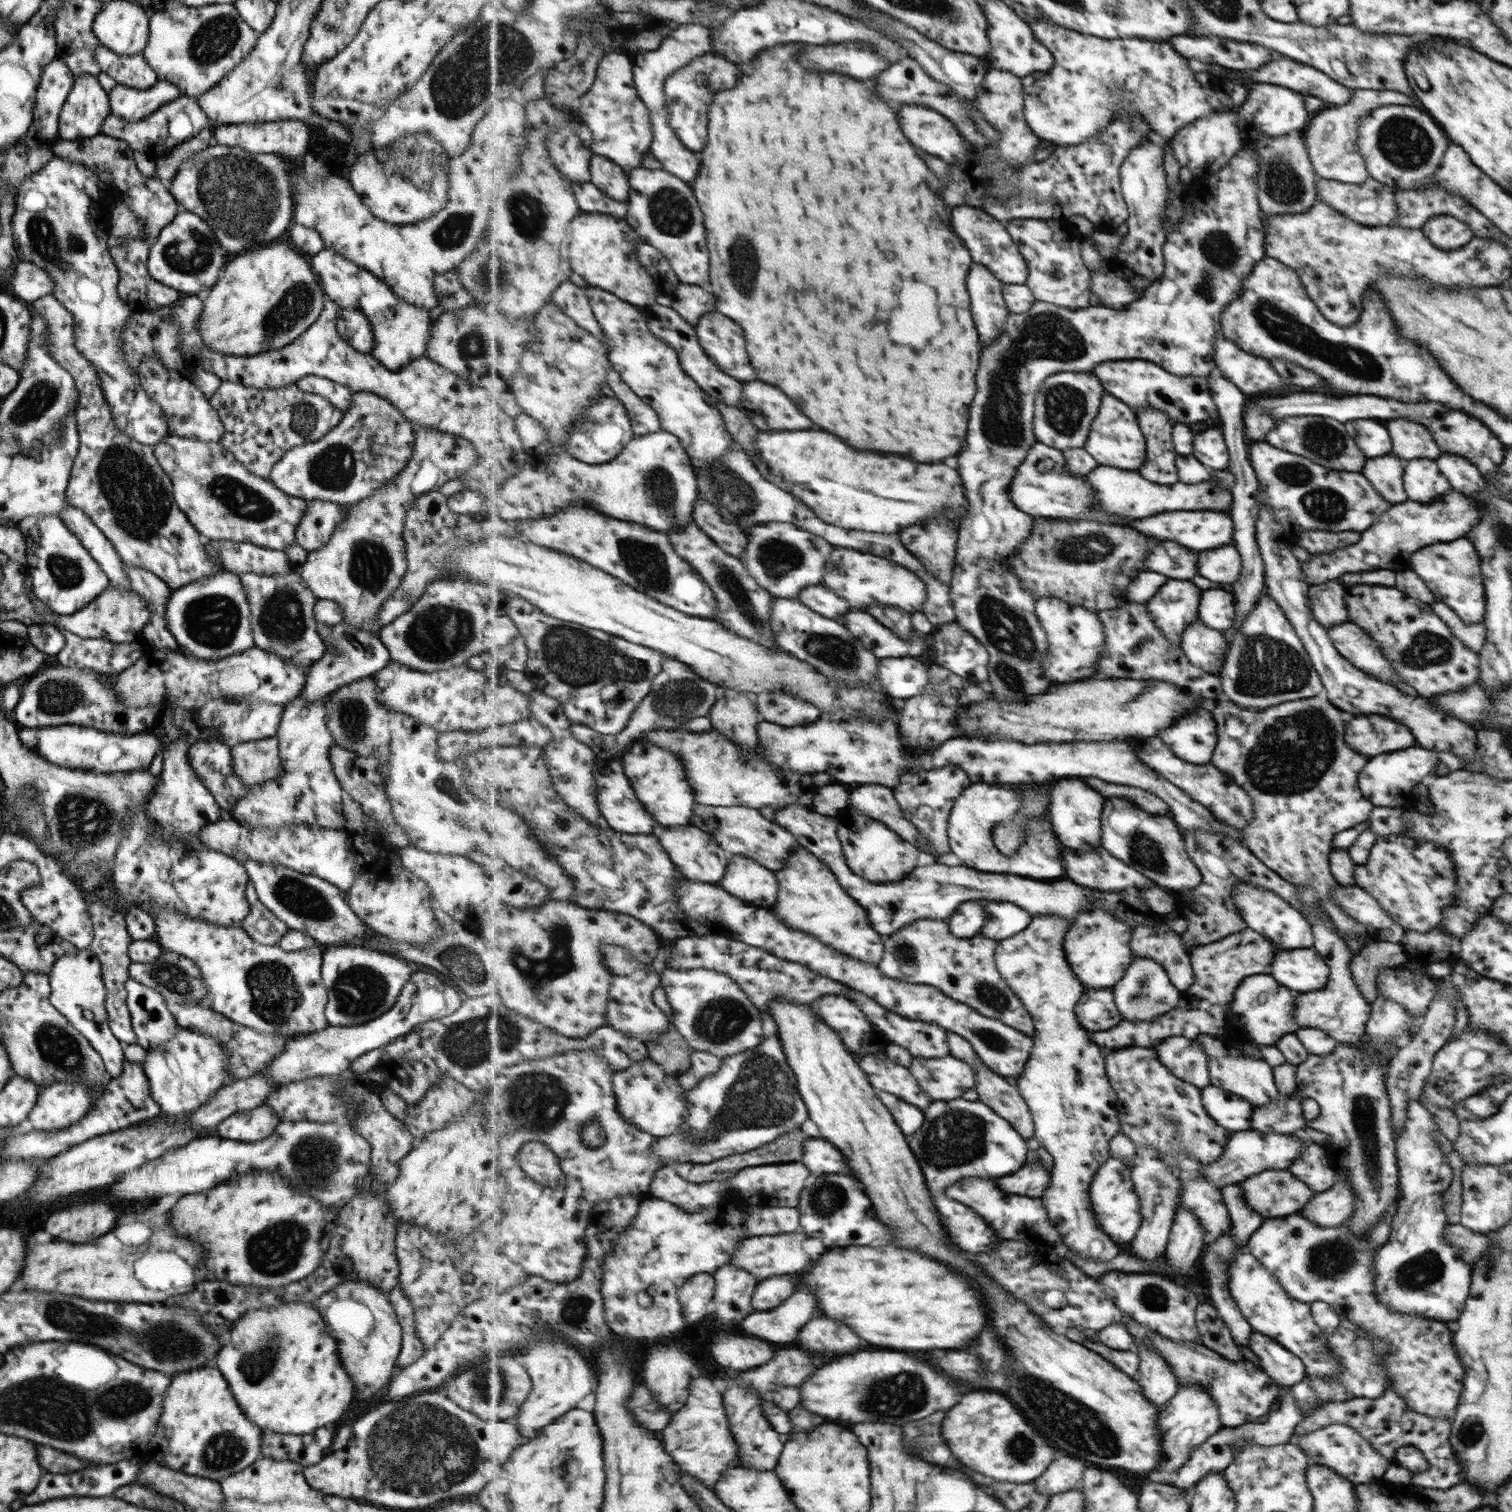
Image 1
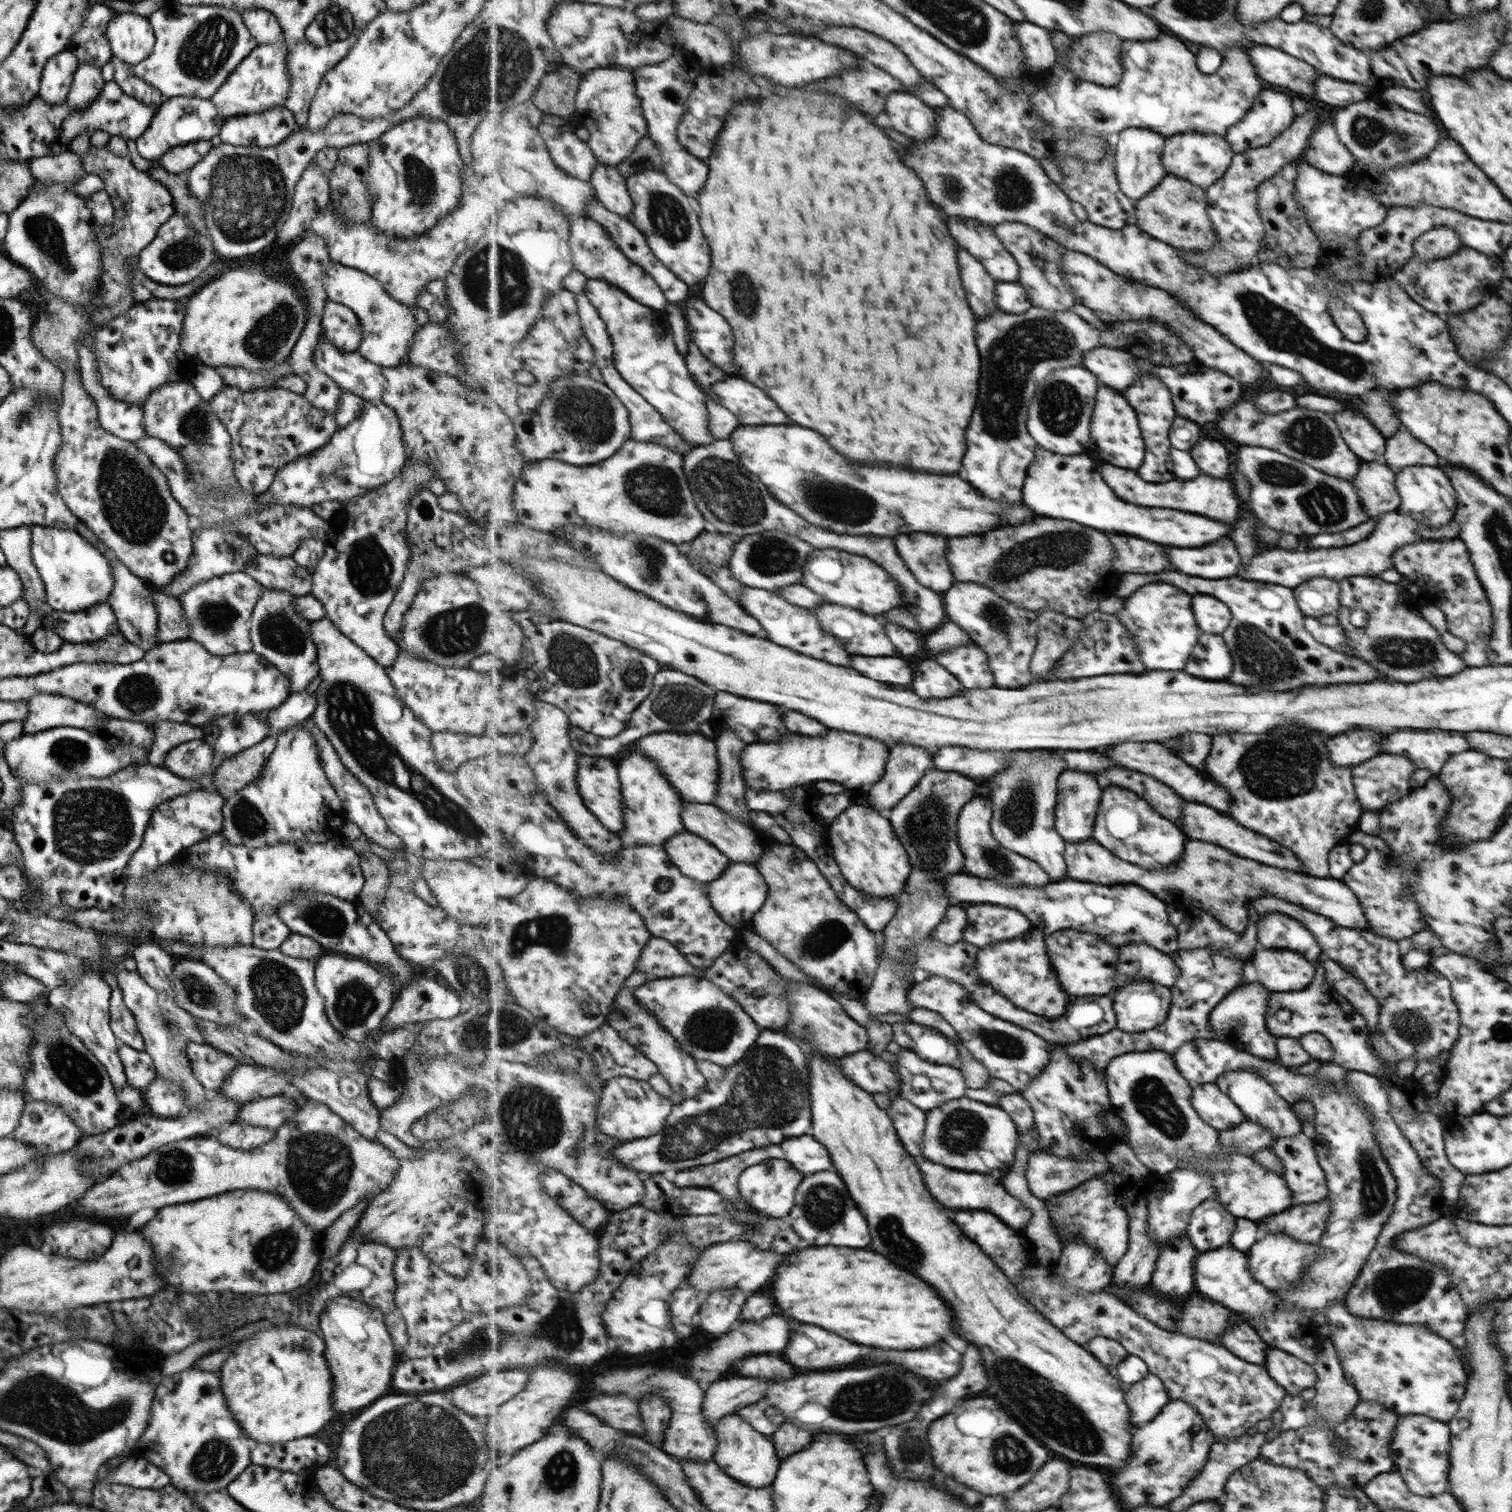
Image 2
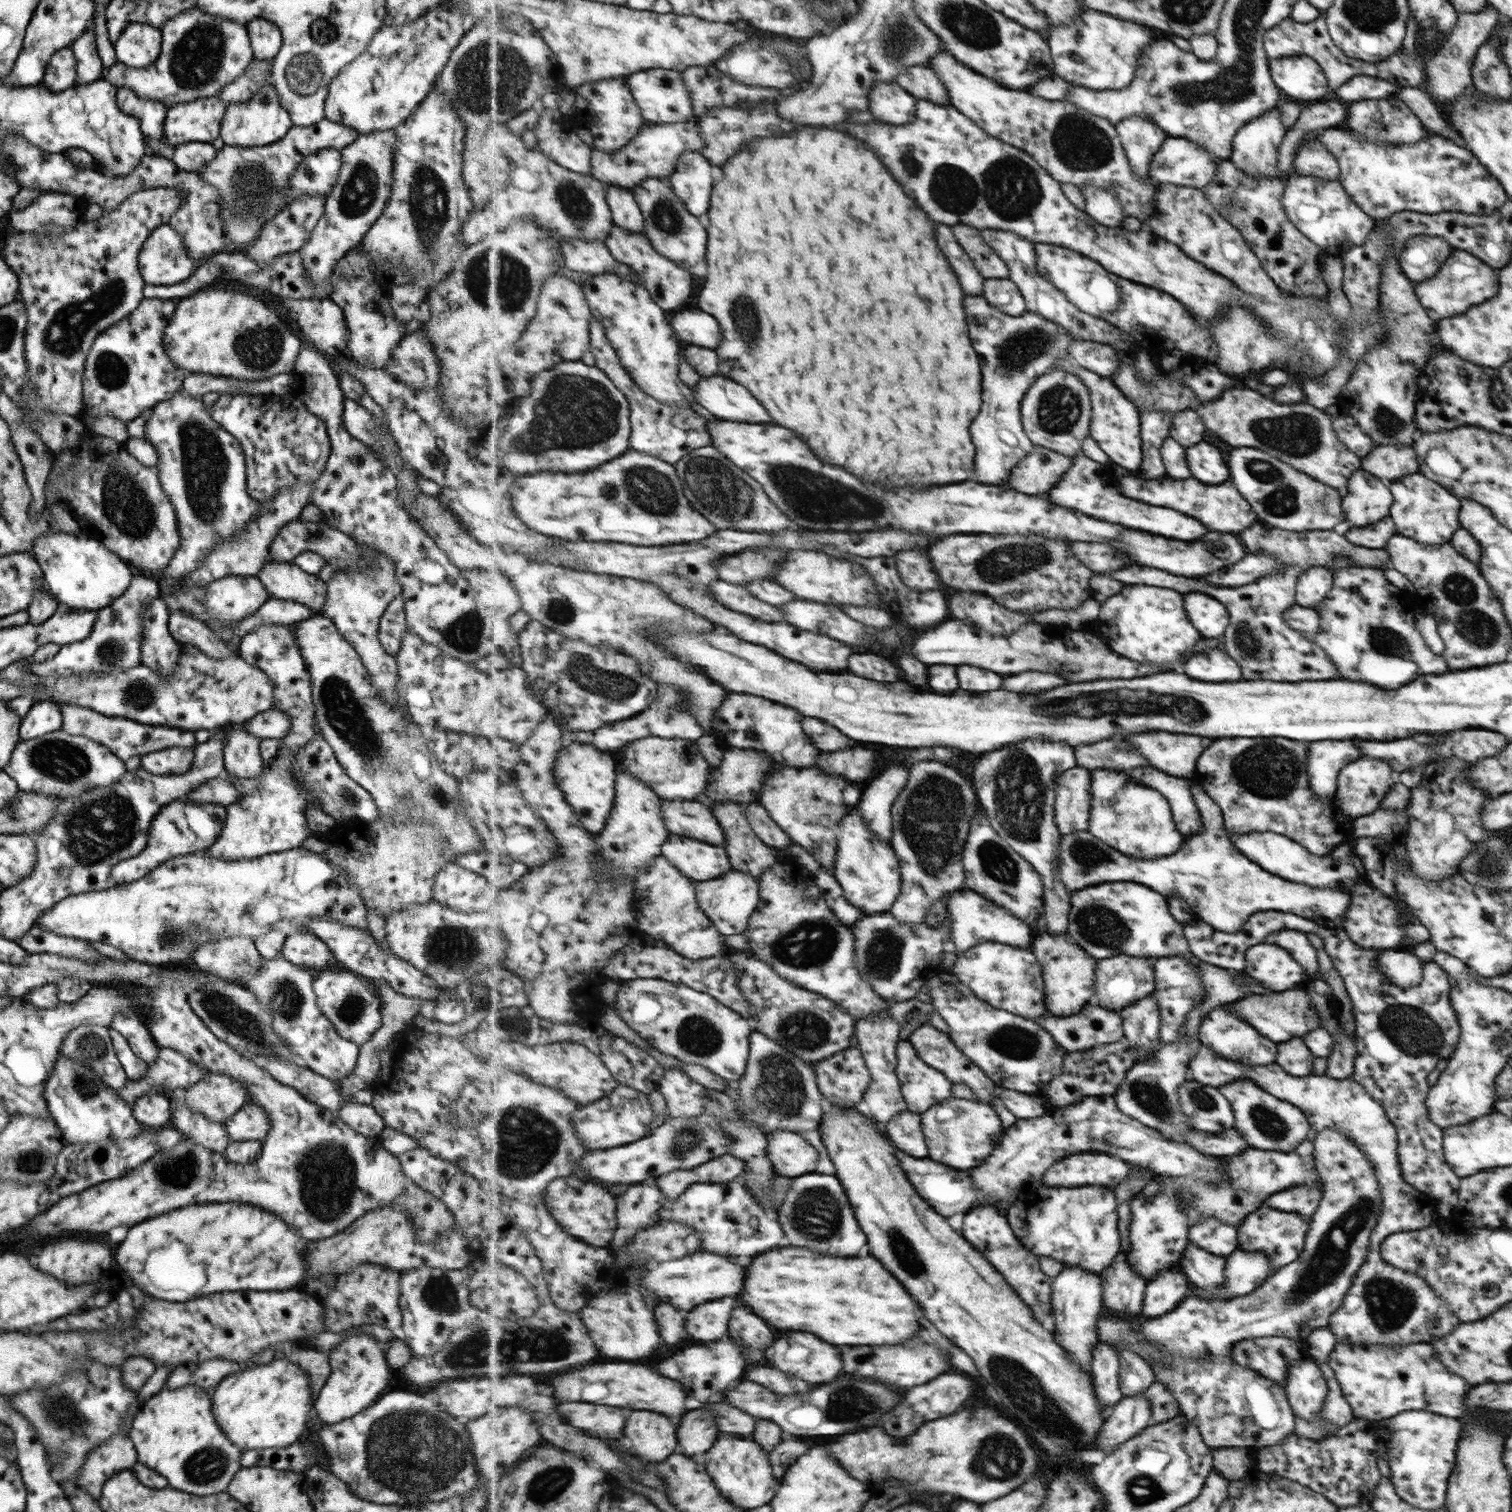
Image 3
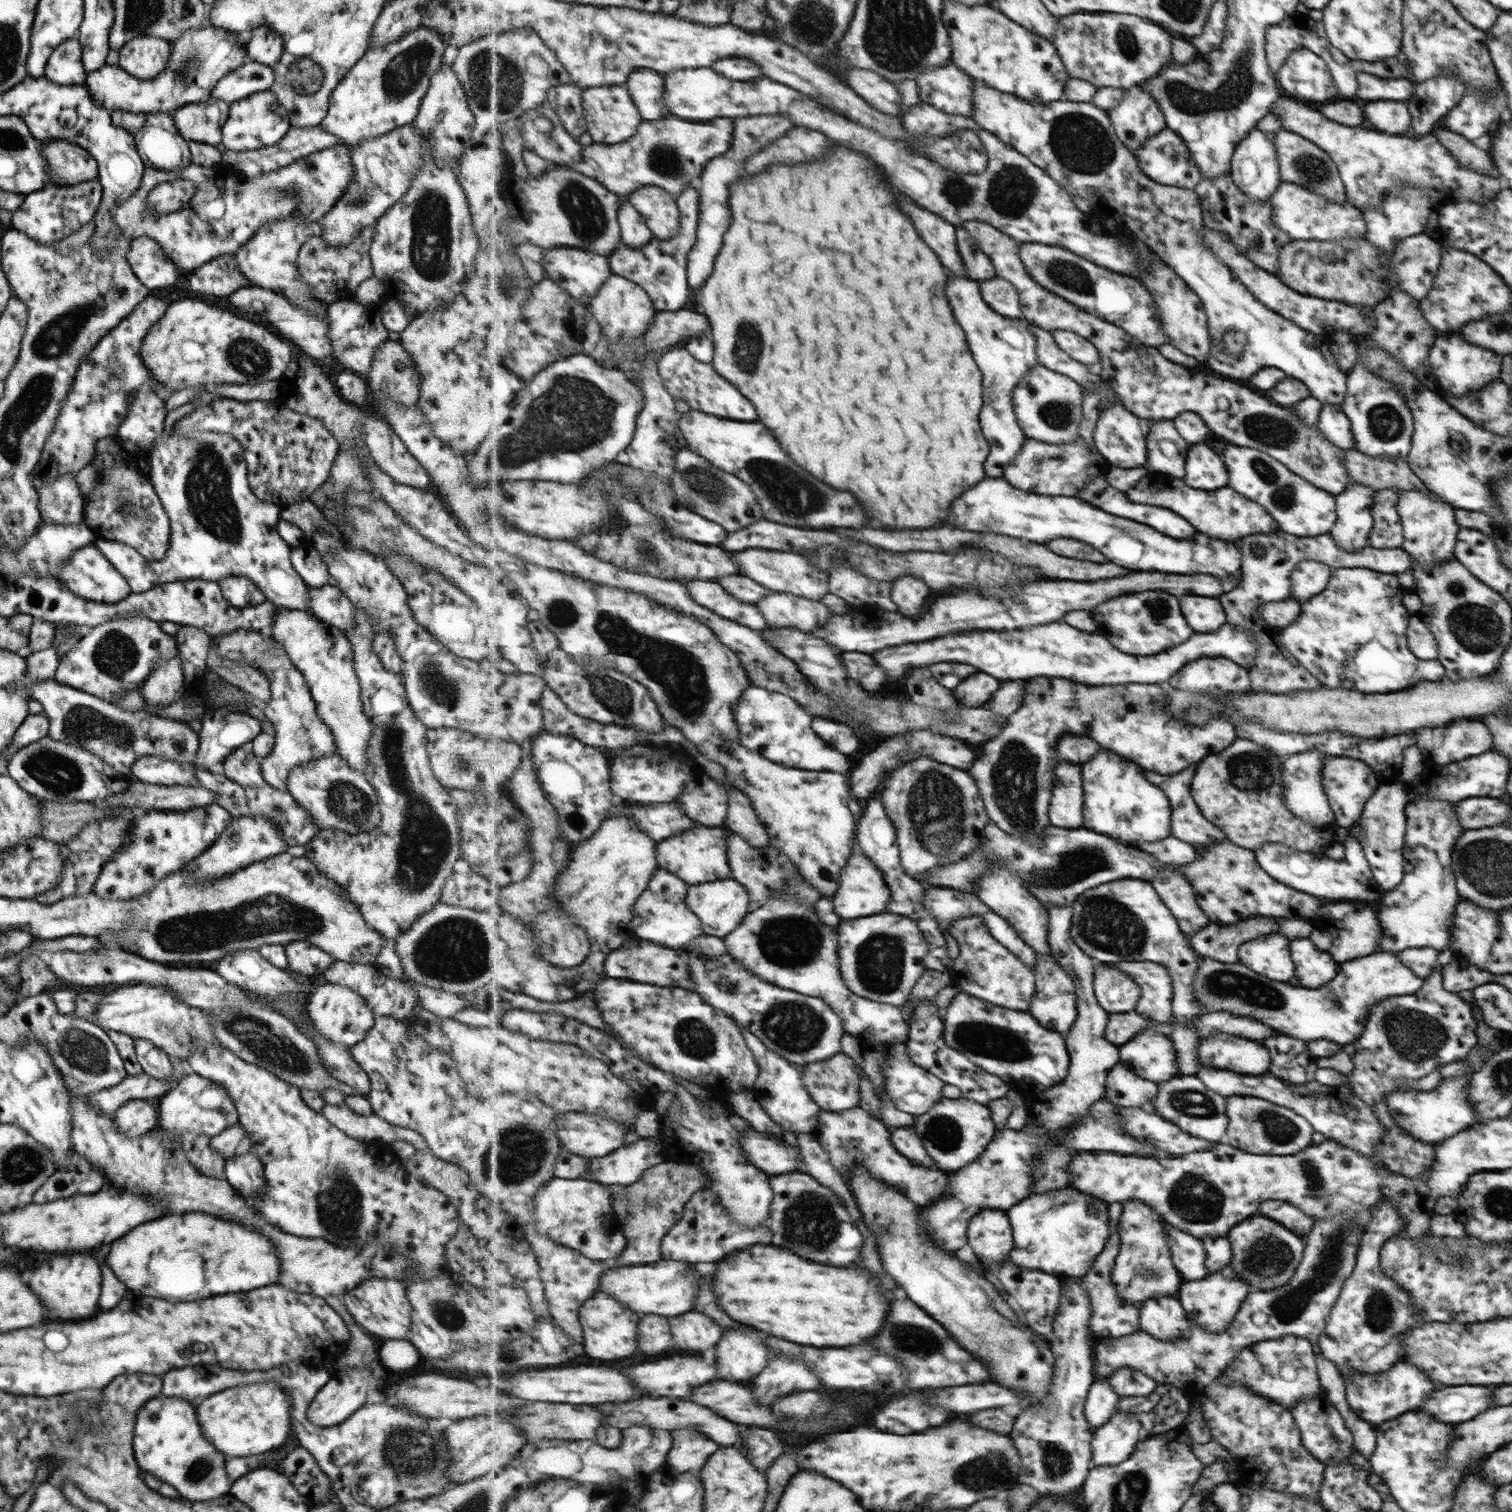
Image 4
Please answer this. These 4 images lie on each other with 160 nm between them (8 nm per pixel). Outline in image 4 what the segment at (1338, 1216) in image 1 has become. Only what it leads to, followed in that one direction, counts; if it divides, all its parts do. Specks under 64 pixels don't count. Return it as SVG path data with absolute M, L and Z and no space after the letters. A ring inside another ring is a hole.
M1264 1215L1245 1218L1232 1226L1225 1237L1232 1252L1228 1265L1233 1266L1237 1277L1248 1283L1250 1291L1271 1290L1287 1284L1303 1257L1304 1241L1301 1237Z

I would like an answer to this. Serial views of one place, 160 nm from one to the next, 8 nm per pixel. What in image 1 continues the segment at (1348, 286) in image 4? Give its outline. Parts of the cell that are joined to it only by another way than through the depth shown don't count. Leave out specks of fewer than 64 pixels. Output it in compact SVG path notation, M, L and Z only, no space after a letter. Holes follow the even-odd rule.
M1436 214L1421 228L1433 246L1441 250L1453 250L1465 245L1473 238L1472 229L1452 215Z

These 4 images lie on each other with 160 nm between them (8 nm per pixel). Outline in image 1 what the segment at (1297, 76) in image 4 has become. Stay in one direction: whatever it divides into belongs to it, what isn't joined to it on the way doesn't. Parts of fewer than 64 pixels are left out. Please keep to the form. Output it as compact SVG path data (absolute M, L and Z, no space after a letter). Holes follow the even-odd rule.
M1175 35L1167 39L1177 56L1195 58L1201 64L1218 65L1229 70L1257 70L1271 59L1271 52L1258 44L1237 42L1217 36Z

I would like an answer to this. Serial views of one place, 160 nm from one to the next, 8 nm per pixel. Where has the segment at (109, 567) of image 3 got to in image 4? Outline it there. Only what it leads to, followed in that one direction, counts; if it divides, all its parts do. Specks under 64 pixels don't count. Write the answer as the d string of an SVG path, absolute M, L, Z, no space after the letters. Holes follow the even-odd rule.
M93 542L71 553L68 560L60 566L58 580L78 597L100 603L116 603L130 593L123 576L115 571L115 568L103 557Z

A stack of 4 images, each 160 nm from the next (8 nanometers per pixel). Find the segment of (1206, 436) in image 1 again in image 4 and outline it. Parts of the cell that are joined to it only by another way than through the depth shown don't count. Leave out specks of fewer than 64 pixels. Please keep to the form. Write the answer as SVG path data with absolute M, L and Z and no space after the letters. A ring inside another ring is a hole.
M1189 444L1185 456L1185 478L1189 486L1197 490L1215 490L1227 484L1227 472L1219 456L1205 444Z

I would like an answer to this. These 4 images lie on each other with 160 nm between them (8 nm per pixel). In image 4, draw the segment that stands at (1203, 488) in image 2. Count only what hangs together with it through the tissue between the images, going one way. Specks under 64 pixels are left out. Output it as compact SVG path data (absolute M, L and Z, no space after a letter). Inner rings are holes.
M1143 480L1127 494L1129 498L1133 498L1133 502L1149 502L1153 506L1169 506L1169 510L1177 510L1181 518L1189 518L1189 522L1197 526L1197 532L1209 534L1209 538L1217 540L1233 540L1236 543L1235 540L1250 535L1273 534L1273 530L1278 531L1276 521L1260 503L1245 498L1228 486L1215 490L1197 490L1195 487L1185 486L1181 480L1169 480L1169 486L1153 482L1153 488L1149 488Z

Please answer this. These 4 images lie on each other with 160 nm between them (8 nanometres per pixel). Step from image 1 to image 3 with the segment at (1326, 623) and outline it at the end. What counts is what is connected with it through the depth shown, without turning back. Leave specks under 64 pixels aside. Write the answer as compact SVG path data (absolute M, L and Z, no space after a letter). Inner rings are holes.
M1312 566L1297 577L1295 604L1316 611L1325 602L1333 585L1333 574L1325 567Z

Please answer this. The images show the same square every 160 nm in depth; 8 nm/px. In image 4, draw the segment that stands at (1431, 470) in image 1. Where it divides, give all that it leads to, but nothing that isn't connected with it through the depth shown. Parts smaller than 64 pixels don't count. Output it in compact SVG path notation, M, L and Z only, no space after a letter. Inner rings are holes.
M1401 490L1398 505L1400 522L1403 524L1404 543L1400 547L1421 565L1431 567L1455 557L1456 535L1460 526L1453 519L1455 507L1444 499L1435 499L1430 491Z

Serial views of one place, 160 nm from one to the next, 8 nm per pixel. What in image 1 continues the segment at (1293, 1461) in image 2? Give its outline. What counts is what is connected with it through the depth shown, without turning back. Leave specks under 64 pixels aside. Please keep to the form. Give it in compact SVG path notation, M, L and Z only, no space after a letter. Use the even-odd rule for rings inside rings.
M1386 1387L1383 1394L1375 1400L1351 1398L1344 1402L1327 1401L1323 1406L1315 1407L1304 1419L1303 1422L1296 1424L1289 1442L1295 1443L1294 1440L1297 1440L1297 1437L1312 1434L1313 1431L1333 1423L1347 1425L1363 1436L1363 1439L1389 1461L1389 1464L1393 1462L1392 1459L1399 1446L1413 1445L1421 1451L1428 1462L1428 1467L1412 1475L1413 1486L1445 1490L1463 1482L1464 1467L1460 1466L1459 1457L1451 1445L1450 1417L1431 1418L1413 1412L1405 1405L1405 1400L1401 1399L1401 1396L1397 1395L1391 1387Z

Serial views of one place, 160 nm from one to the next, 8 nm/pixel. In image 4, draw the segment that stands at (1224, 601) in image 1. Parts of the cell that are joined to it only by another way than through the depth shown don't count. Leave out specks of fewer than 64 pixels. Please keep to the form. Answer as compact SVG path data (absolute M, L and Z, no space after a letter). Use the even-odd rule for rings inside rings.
M1181 596L1181 610L1185 610L1185 618L1189 618L1188 625L1193 632L1213 632L1227 622L1227 615L1223 614L1224 609L1215 598Z

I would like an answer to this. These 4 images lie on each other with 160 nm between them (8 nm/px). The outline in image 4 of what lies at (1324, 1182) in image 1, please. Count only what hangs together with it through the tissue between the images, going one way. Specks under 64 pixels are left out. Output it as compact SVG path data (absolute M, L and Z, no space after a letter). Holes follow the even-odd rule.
M1286 1200L1264 1201L1259 1206L1258 1214L1279 1222L1281 1226L1287 1227L1293 1234L1299 1235L1302 1240L1312 1231L1314 1225L1314 1220L1310 1216Z

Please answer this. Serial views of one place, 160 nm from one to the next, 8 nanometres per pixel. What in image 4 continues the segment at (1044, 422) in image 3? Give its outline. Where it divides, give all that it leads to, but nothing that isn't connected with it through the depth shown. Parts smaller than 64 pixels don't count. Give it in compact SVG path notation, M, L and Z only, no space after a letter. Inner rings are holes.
M1034 366L1015 390L1017 419L1024 434L1033 440L1047 444L1071 444L1080 435L1084 418L1083 403L1085 387L1066 374L1043 366Z

